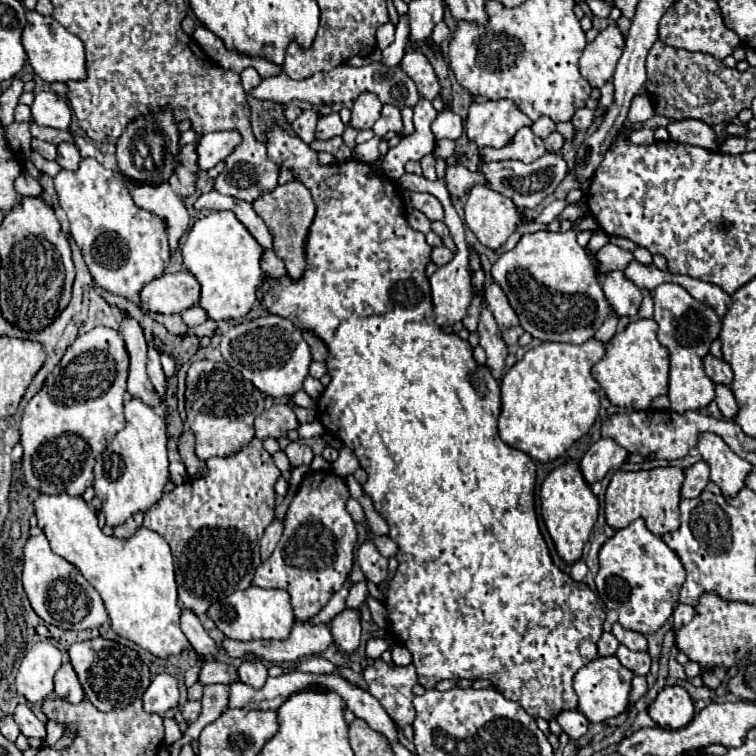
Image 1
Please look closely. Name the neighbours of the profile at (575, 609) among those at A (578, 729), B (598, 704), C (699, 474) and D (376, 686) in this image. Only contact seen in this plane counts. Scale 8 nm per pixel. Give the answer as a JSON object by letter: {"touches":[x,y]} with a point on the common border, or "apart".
{"A":{"touches":[565,710]},"B":{"touches":[573,679]},"C":"apart","D":{"touches":[415,671]}}

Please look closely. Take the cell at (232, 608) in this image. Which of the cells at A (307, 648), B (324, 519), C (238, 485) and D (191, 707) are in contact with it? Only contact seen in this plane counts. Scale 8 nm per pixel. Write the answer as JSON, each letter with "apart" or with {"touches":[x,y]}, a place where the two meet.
{"A":{"touches":[261,638]},"B":{"touches":[283,590]},"C":{"touches":[226,596]},"D":"apart"}

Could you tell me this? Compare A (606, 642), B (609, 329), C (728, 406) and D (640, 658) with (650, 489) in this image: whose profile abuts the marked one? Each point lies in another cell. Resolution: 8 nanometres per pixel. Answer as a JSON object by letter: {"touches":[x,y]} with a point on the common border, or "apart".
{"A":"apart","B":"apart","C":"apart","D":"apart"}

